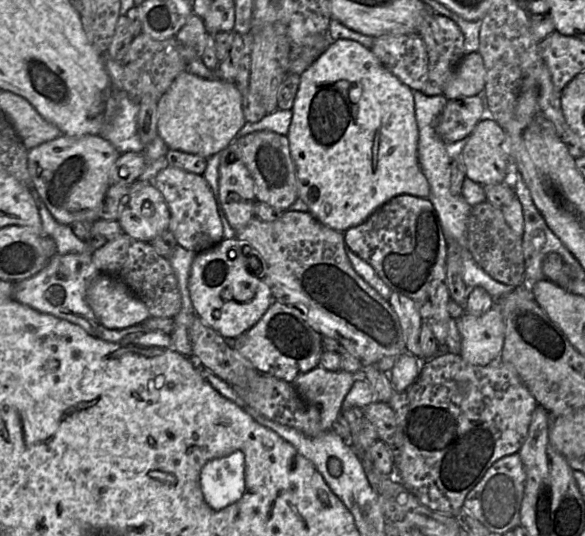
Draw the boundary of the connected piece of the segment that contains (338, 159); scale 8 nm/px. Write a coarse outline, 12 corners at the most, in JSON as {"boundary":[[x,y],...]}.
{"boundary":[[333,41],[300,75],[298,197],[345,232],[429,197],[413,91]]}

